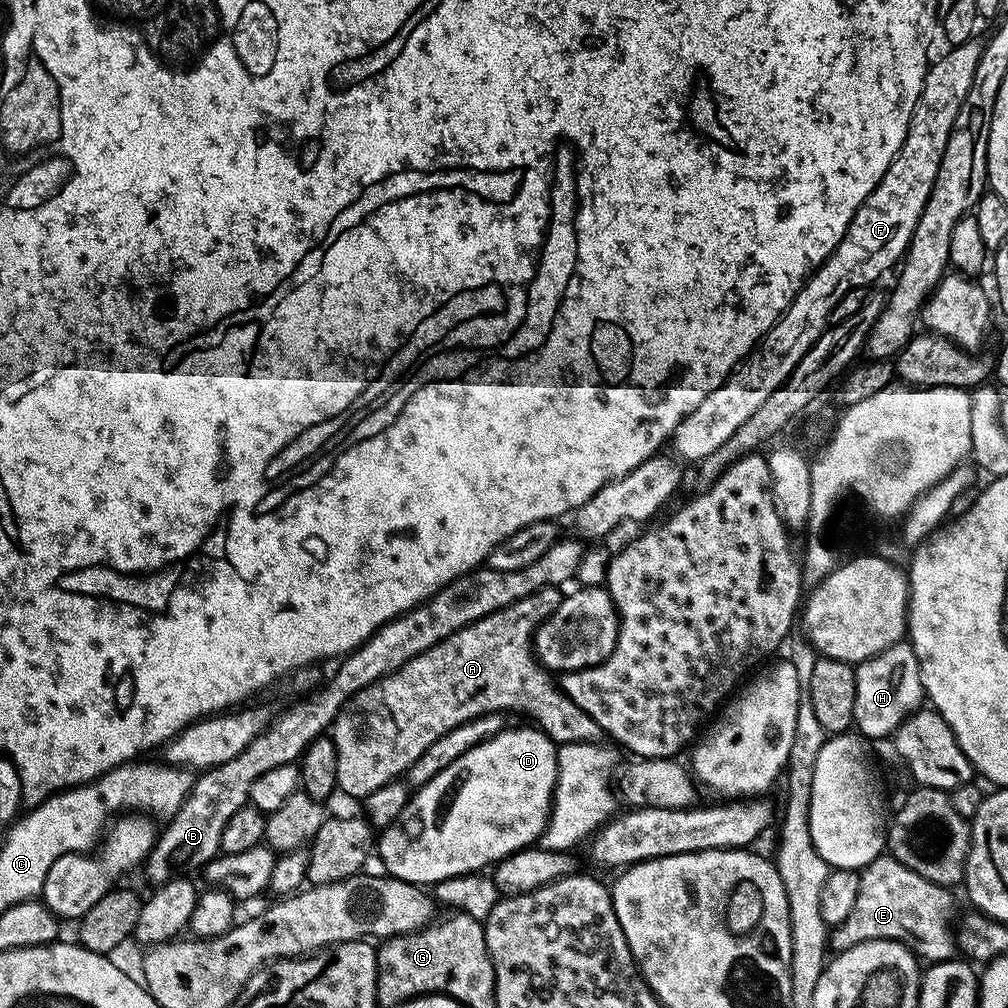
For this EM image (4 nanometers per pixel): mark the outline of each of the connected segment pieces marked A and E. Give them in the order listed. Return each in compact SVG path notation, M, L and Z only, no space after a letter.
M559 587L543 588L478 622L465 628L459 628L450 638L430 646L418 658L406 662L394 674L358 690L342 706L342 710L332 722L330 735L338 750L337 789L348 796L363 798L369 796L378 786L386 786L386 782L403 777L408 768L420 757L442 734L454 730L454 726L462 726L462 722L470 722L479 716L491 712L509 714L508 712L525 712L532 716L531 723L545 732L557 746L574 742L596 742L602 733L598 722L582 710L560 687L539 660L536 659L532 647L532 637L536 635L536 627L554 610L558 610L562 592Z
M881 854L866 865L860 872L860 889L854 906L842 923L835 925L830 932L830 948L833 953L845 952L867 940L893 940L905 944L917 957L928 962L953 959L957 951L954 935L954 916L952 920L952 896L943 884L935 884L910 870L890 854Z

